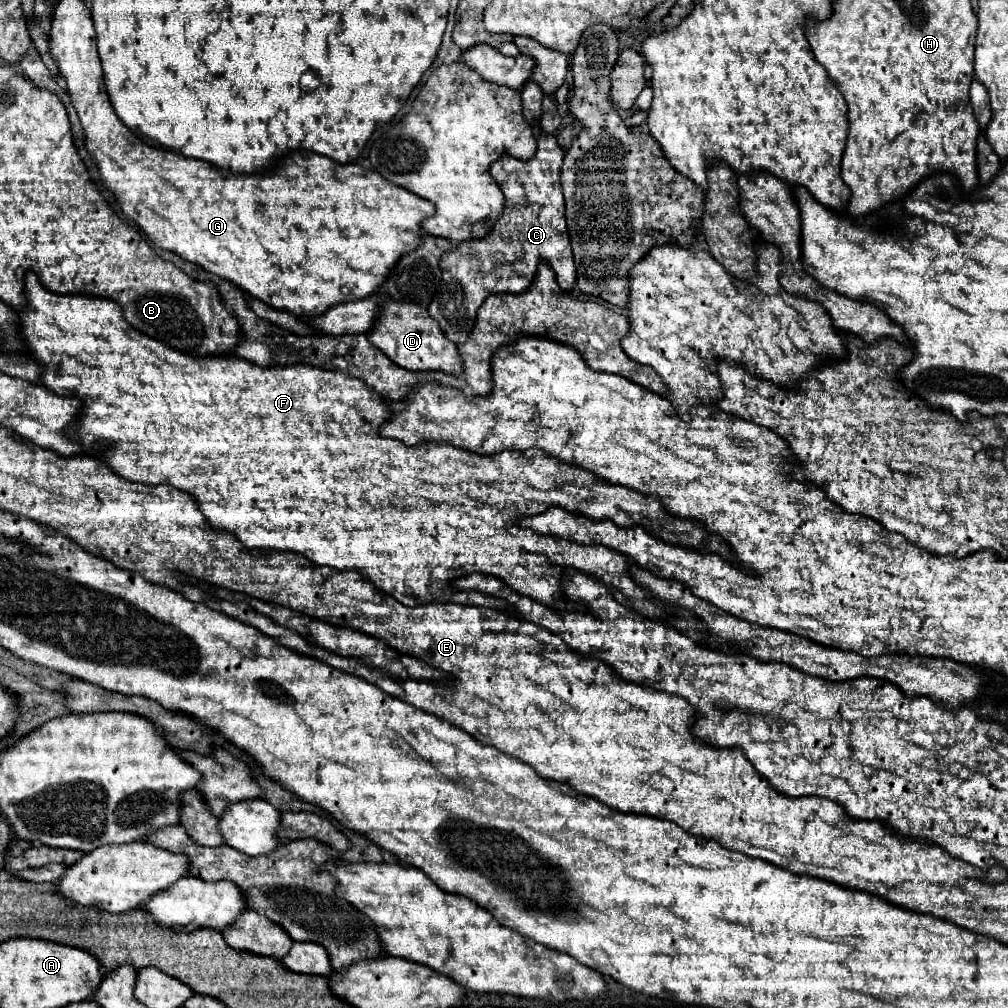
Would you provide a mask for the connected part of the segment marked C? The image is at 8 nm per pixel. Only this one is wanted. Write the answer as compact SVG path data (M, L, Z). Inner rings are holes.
M533 126L537 138L537 154L533 160L523 162L509 154L503 154L491 166L491 176L499 182L507 208L503 216L497 220L491 234L483 240L461 242L455 252L445 252L441 258L443 270L443 290L429 304L429 314L439 322L439 328L453 344L463 344L477 318L479 306L485 302L489 294L515 294L525 292L531 286L539 262L547 262L557 278L557 284L563 292L571 292L575 288L575 262L571 254L569 234L565 226L565 204L561 192L561 164L563 164L563 148L555 142L553 134L541 132ZM493 274L497 284L489 292L479 286L479 278Z

